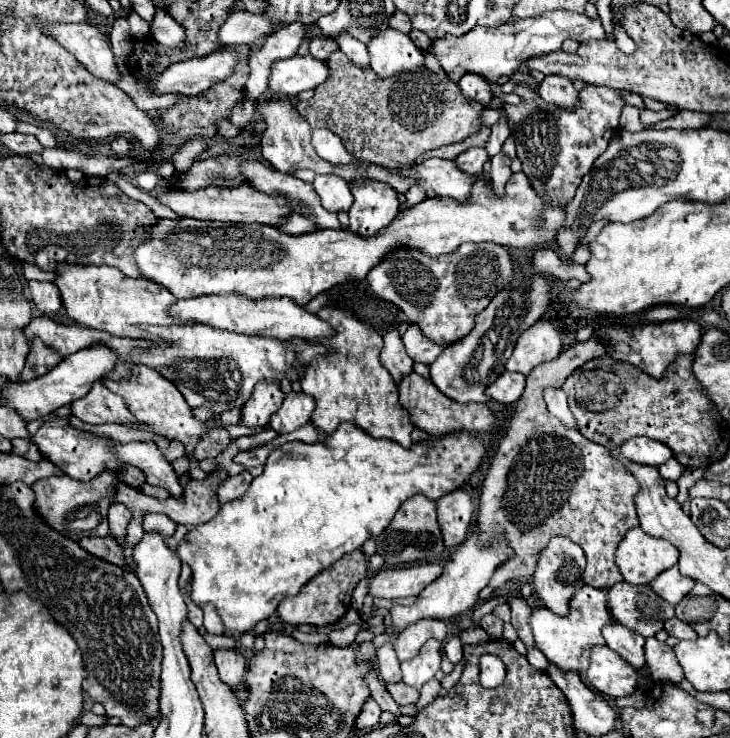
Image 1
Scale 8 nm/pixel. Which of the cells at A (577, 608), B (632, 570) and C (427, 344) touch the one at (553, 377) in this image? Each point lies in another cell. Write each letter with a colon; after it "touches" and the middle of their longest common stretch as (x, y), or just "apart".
A: touches (595, 586)
B: touches (617, 549)
C: apart

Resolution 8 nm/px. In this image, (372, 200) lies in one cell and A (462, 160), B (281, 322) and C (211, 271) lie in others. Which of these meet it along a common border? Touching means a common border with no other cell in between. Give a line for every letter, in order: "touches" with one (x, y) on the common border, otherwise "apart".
A: apart
B: apart
C: touches (374, 234)

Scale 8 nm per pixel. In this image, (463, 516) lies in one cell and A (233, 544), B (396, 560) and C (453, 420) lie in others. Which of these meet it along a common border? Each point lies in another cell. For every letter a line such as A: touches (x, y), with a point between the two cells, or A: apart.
A: touches (449, 492)
B: touches (439, 526)
C: apart

